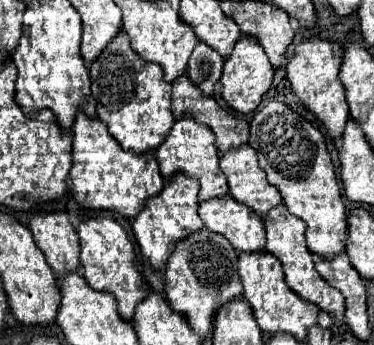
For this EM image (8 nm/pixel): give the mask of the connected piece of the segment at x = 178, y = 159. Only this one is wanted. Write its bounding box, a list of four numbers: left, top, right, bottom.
[155,119,229,201]

